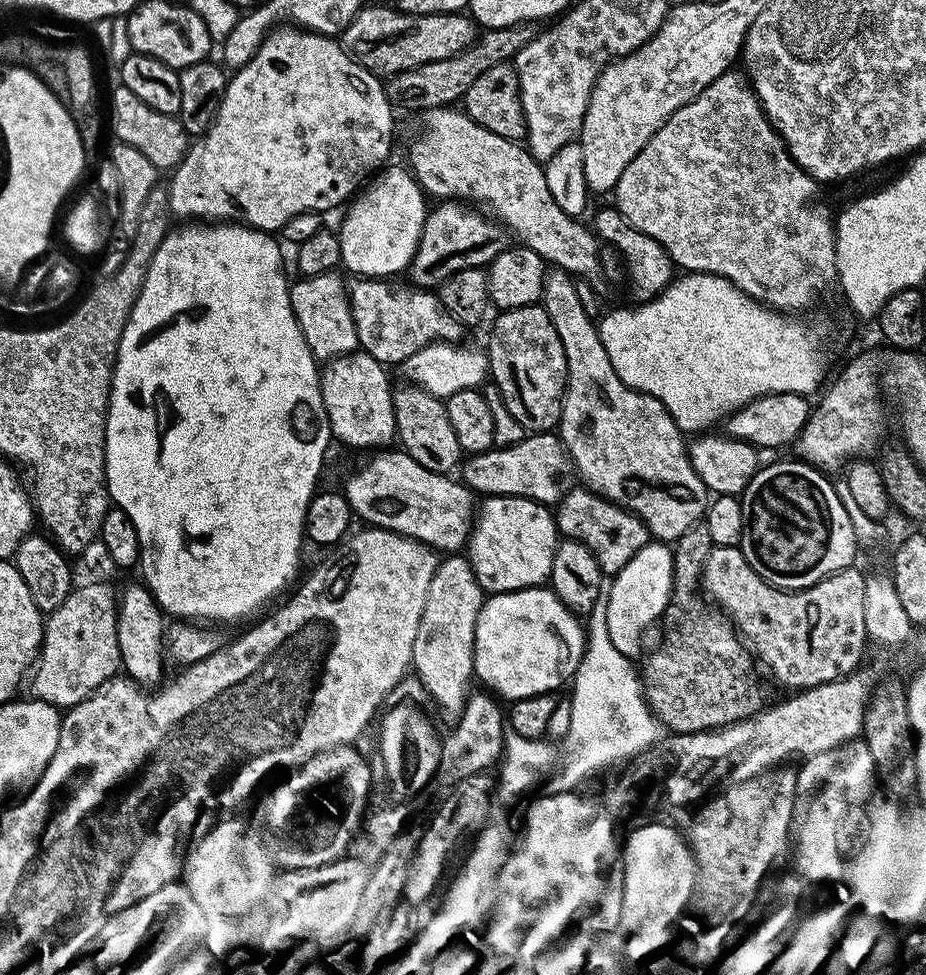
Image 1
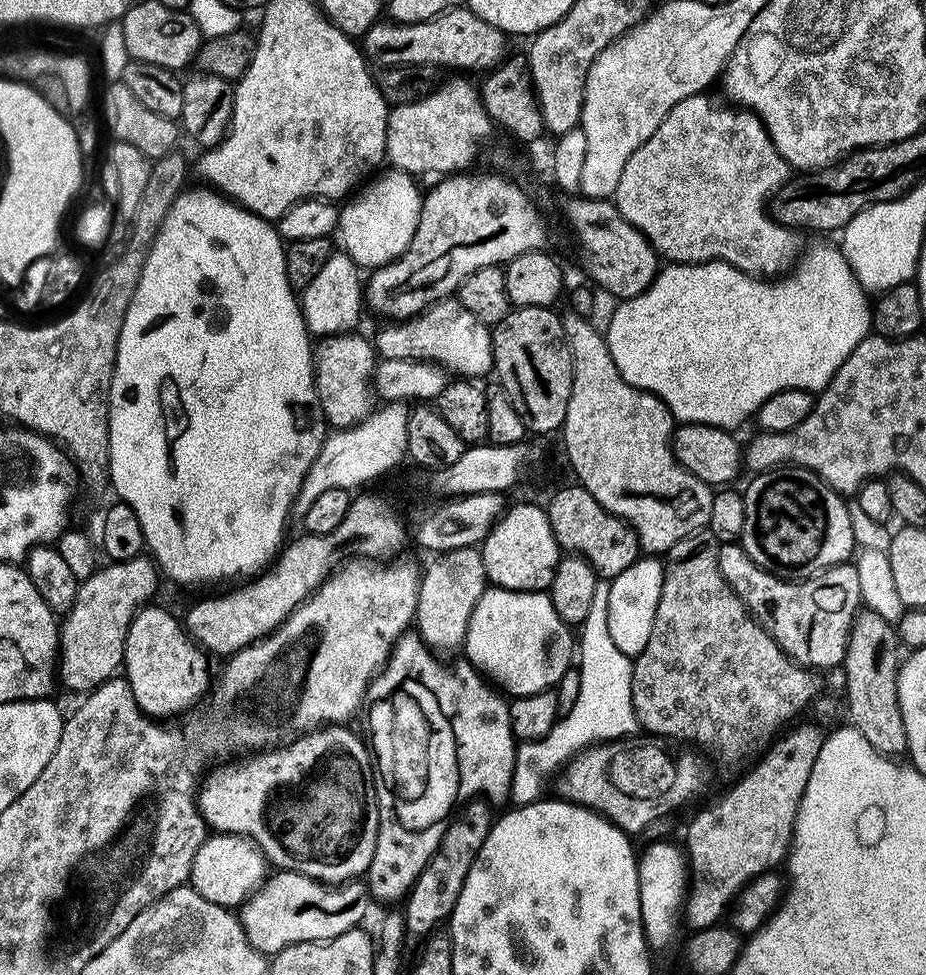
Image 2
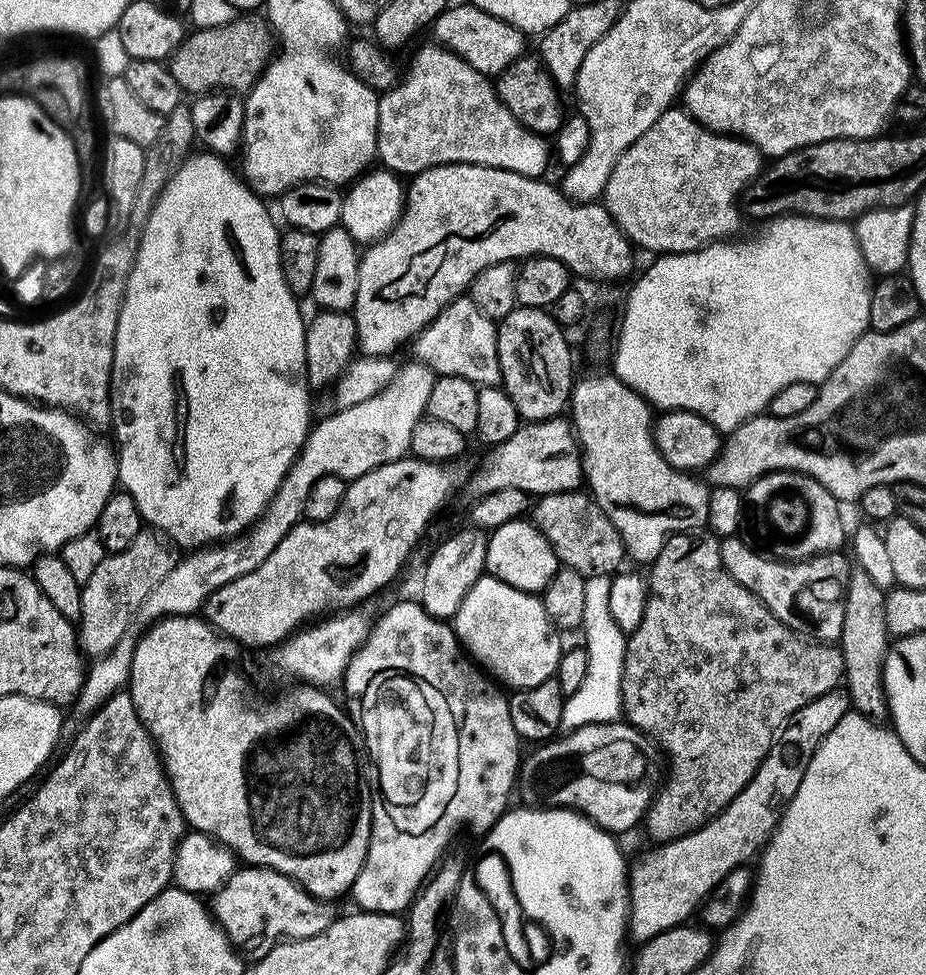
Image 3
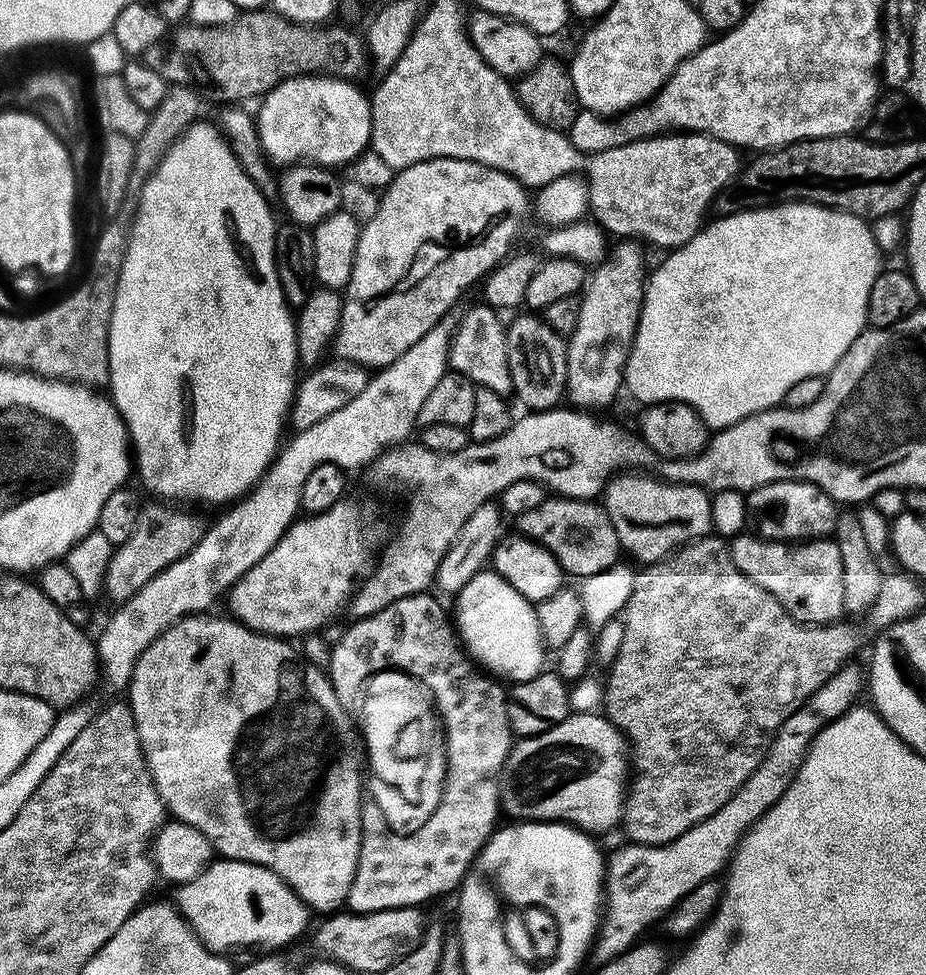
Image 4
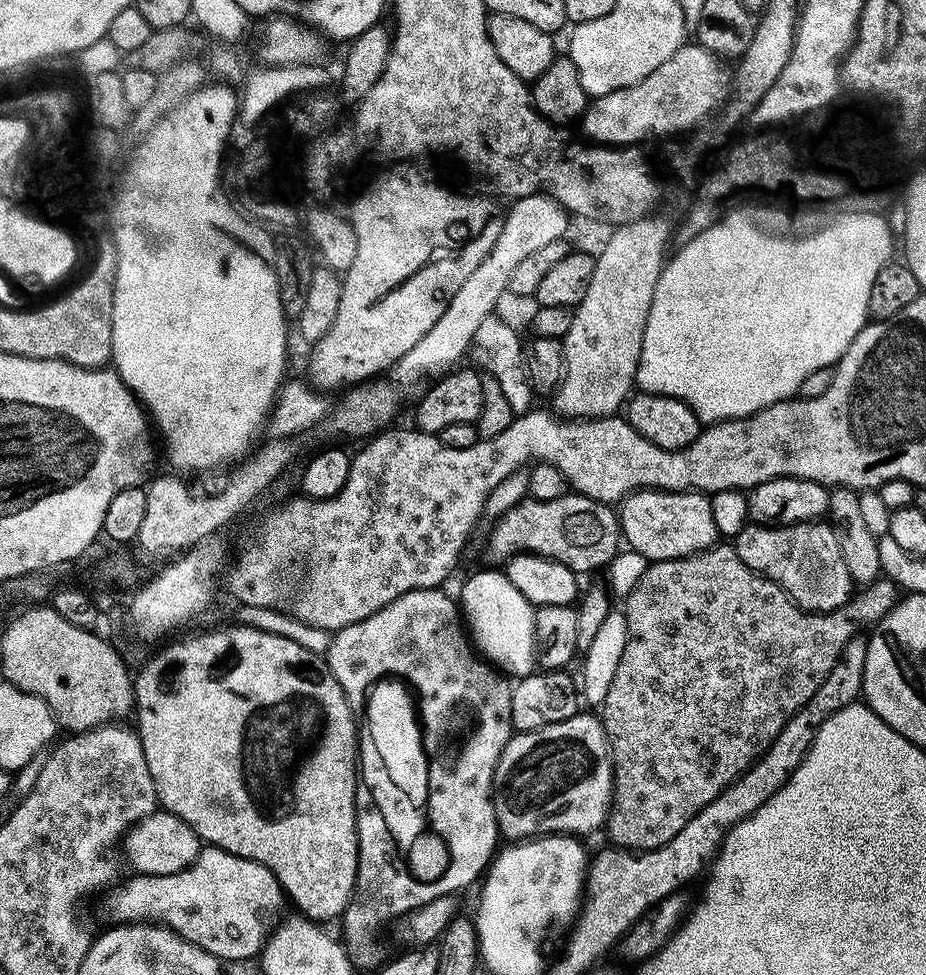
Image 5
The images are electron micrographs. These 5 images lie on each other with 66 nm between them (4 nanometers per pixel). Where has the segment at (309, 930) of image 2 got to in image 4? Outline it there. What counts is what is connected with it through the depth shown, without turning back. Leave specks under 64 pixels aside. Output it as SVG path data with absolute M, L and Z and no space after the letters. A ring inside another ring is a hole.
M217 859L209 863L200 875L179 885L175 891L175 907L180 909L180 915L187 920L198 939L209 951L223 954L228 958L259 958L265 954L275 953L280 950L276 948L286 947L291 940L296 940L303 934L304 927L308 924L308 916L310 917L308 905L296 897L296 891L281 876L261 864L251 864L245 860Z

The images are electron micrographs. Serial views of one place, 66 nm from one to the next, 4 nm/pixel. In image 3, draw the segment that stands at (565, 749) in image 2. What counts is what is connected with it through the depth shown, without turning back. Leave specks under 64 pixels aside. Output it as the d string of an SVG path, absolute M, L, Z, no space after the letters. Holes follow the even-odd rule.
M592 576L585 579L583 590L583 618L580 627L584 634L582 646L586 650L586 678L574 695L567 697L562 710L561 725L565 729L581 728L584 724L611 724L622 716L620 707L620 675L624 672L626 636L611 616L609 609L609 579Z

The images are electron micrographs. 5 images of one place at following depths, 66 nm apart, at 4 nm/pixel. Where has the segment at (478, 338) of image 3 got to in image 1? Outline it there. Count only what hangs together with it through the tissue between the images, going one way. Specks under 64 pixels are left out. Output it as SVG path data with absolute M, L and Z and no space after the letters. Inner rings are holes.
M356 278L348 288L360 348L385 366L399 366L418 350L436 341L459 341L462 325L432 290L399 288L387 279Z

